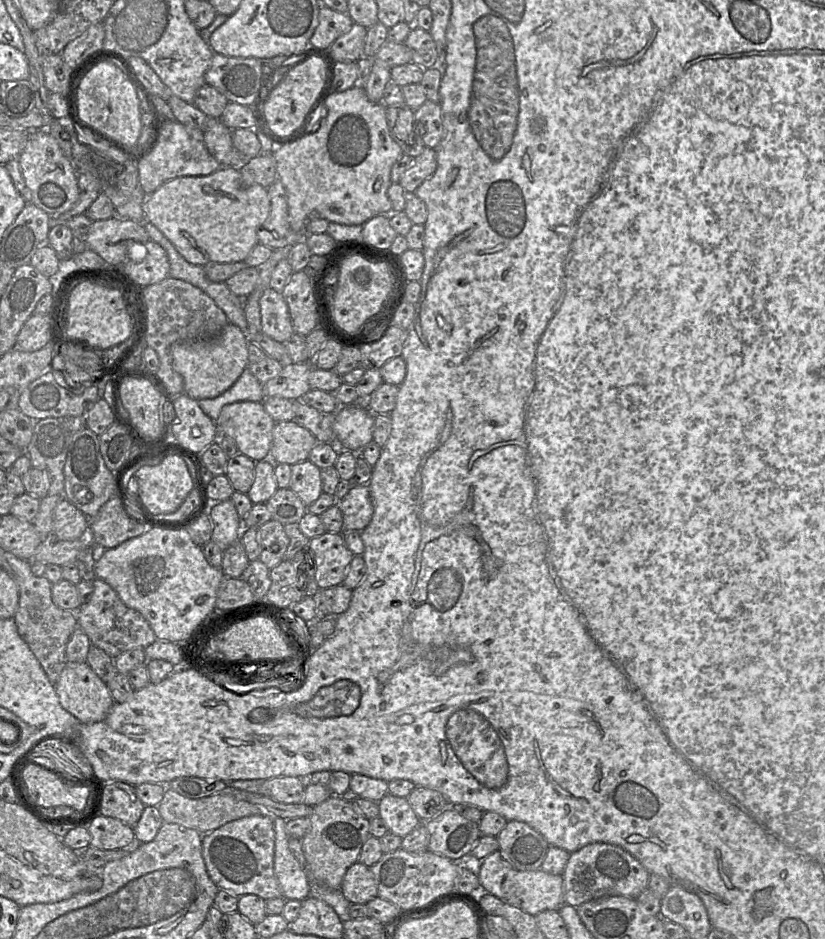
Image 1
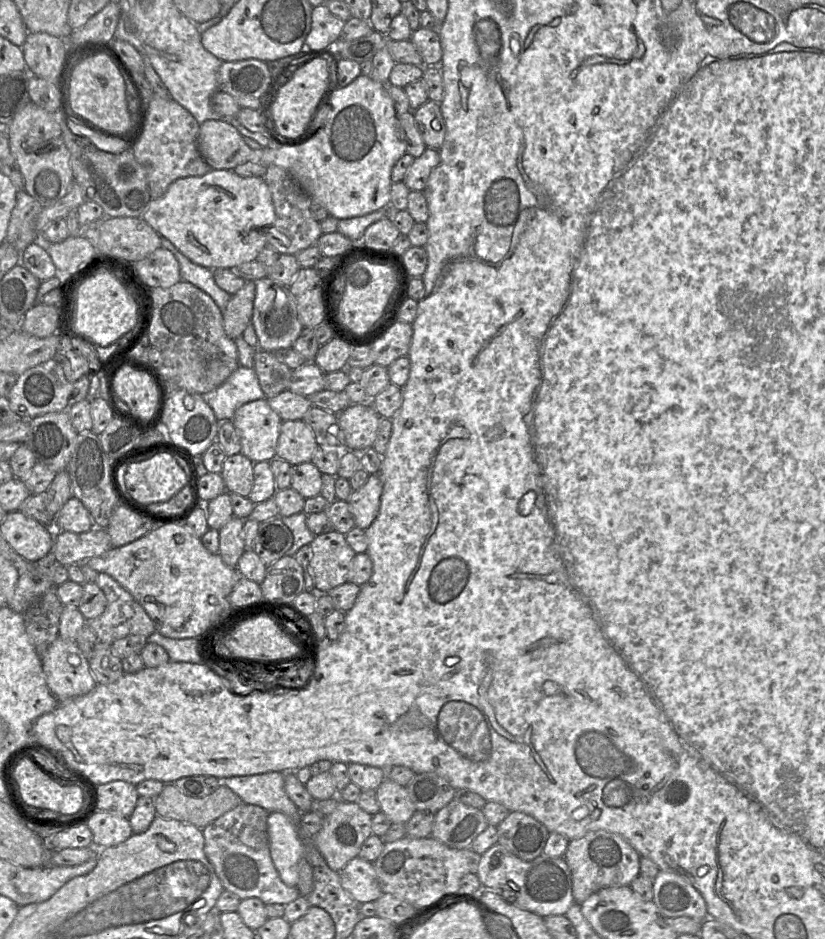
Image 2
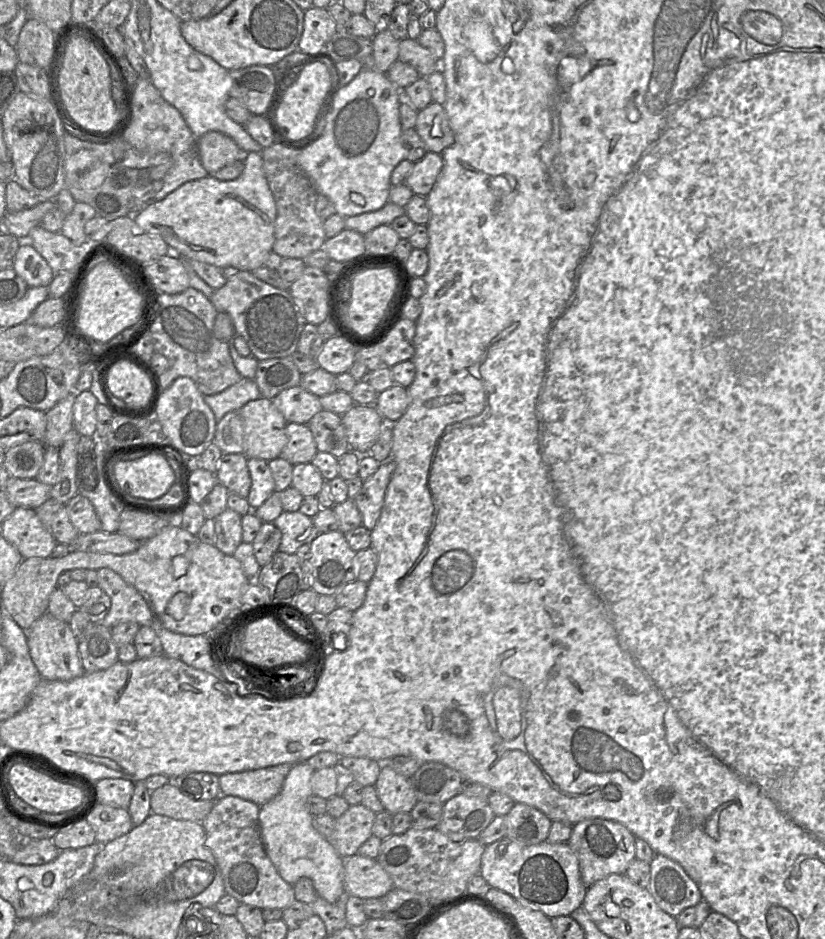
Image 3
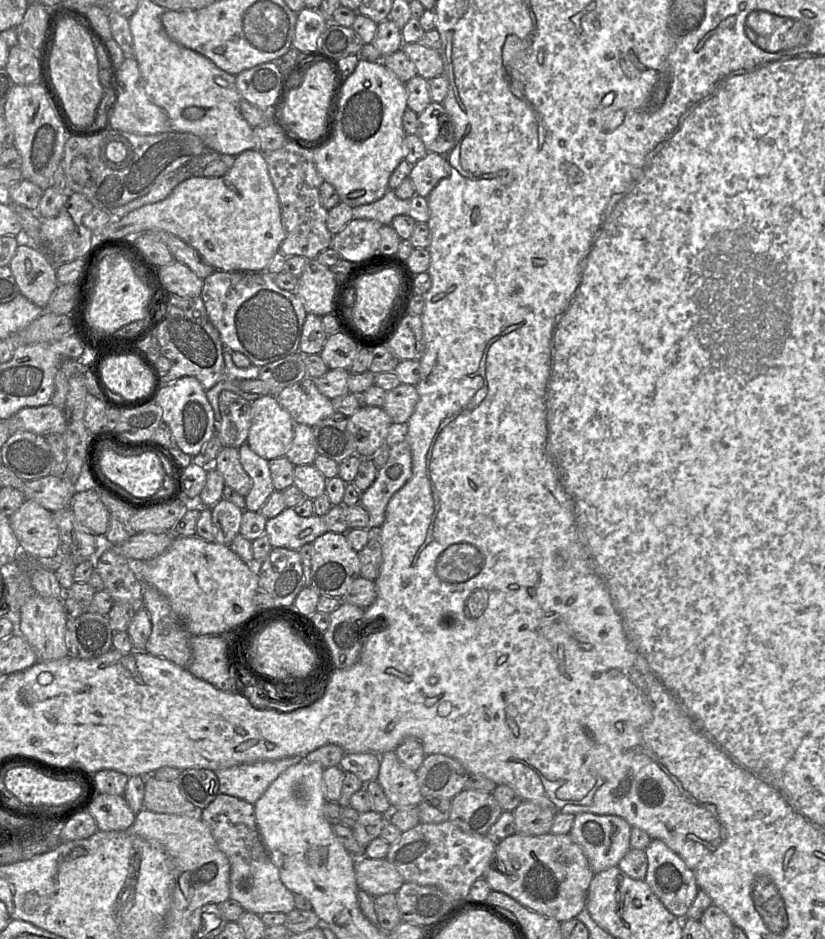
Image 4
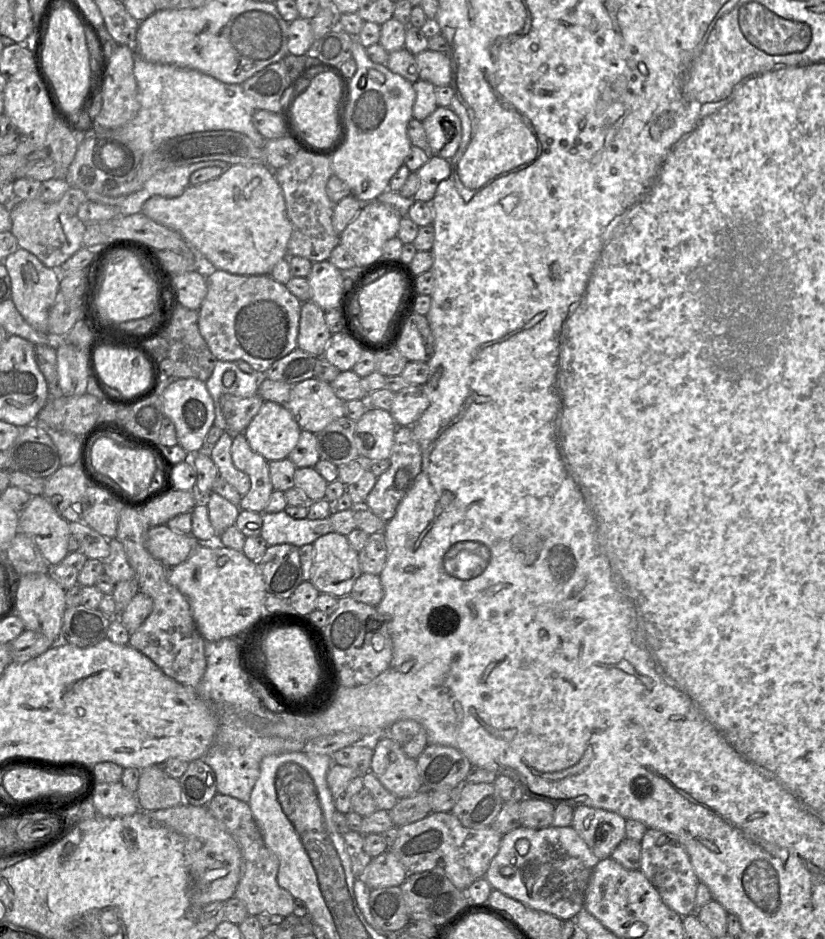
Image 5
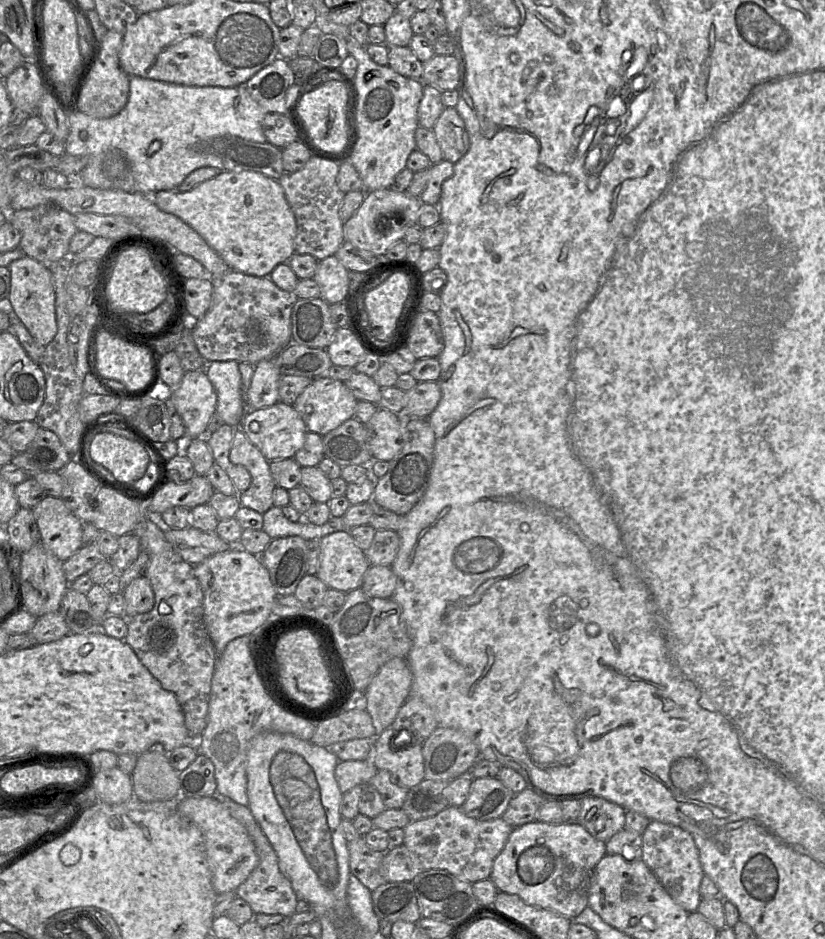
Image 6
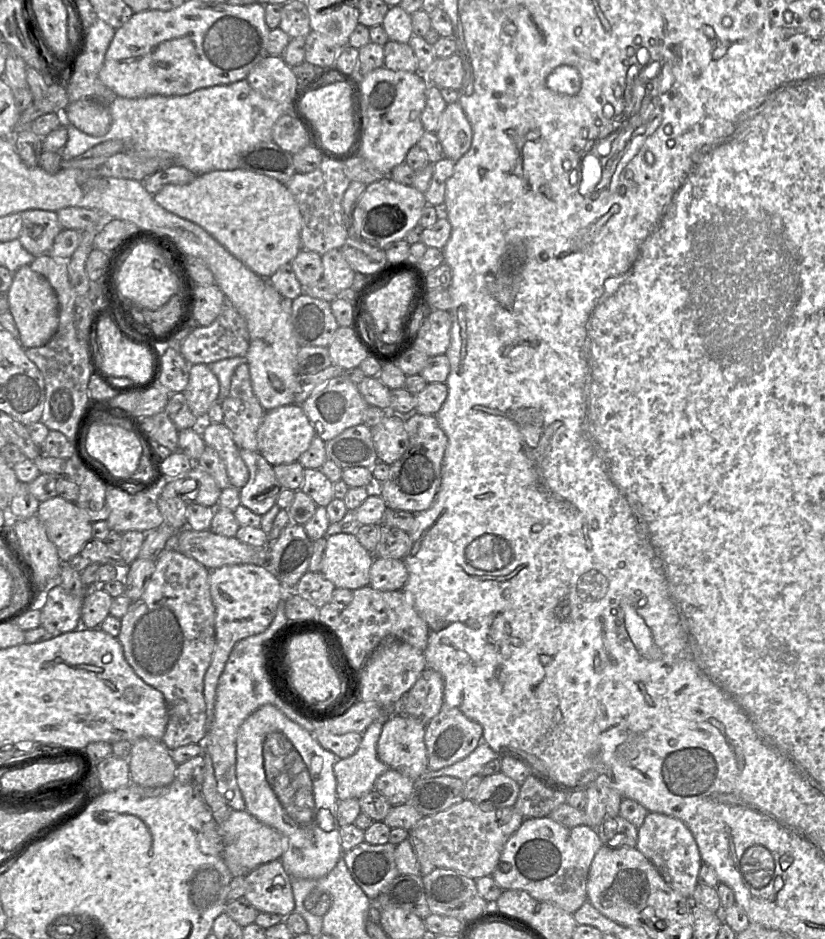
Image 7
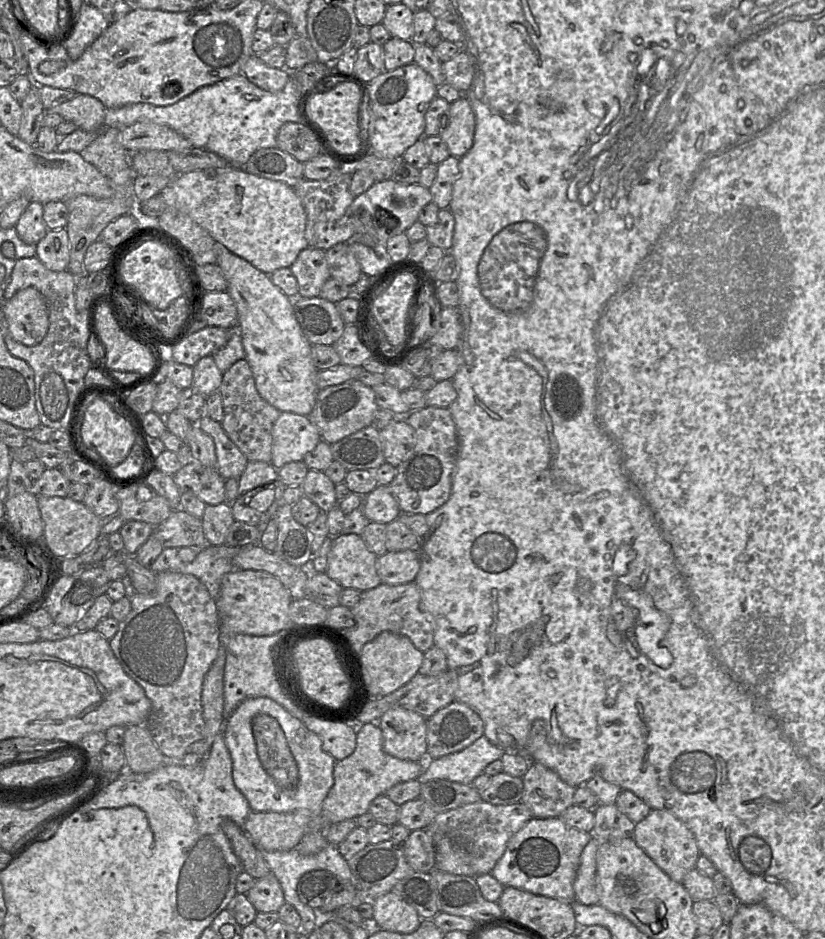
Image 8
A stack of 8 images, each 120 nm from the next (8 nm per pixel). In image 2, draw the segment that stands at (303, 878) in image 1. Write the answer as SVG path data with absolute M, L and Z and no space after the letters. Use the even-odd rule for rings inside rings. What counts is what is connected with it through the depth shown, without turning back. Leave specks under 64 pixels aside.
M271 812L267 819L270 856L281 880L296 887L299 879L298 863L304 858L304 844L288 816Z

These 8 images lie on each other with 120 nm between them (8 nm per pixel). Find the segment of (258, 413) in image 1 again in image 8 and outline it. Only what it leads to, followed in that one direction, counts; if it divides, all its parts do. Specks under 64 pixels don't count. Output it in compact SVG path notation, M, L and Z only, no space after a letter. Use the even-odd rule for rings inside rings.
M281 412L272 429L271 464L279 469L293 461L303 461L314 450L321 435L305 415Z

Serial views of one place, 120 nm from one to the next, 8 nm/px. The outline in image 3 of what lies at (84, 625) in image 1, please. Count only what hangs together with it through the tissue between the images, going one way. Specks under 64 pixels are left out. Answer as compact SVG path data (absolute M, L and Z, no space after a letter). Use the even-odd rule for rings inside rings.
M101 568L98 573L98 587L110 598L109 612L100 622L111 629L114 626L135 622L140 626L154 625L154 614L142 595L110 568Z

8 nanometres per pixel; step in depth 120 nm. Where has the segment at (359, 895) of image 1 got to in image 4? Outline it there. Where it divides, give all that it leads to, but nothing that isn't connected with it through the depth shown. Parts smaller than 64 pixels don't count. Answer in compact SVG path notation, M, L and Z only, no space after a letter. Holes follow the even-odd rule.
M357 858L355 873L358 888L373 897L396 893L405 883L396 867L387 858Z

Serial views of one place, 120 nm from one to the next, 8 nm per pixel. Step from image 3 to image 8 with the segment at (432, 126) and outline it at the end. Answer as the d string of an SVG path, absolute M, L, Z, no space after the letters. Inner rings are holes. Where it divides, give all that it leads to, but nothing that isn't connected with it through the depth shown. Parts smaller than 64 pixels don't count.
M466 96L450 103L448 117L440 137L448 146L450 155L463 157L472 148L476 128L473 107Z

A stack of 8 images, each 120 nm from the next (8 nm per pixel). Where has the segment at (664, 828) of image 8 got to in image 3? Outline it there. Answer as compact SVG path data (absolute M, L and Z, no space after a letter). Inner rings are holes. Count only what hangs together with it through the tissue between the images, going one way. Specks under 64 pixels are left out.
M655 854L650 868L649 891L658 906L671 916L676 918L683 910L698 904L703 899L697 883L675 860L661 854Z

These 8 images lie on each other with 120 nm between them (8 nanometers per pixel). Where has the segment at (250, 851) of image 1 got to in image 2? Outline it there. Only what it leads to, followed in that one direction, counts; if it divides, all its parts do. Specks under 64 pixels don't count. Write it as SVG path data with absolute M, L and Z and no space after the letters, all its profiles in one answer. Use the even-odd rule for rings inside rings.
M246 803L238 805L203 828L204 852L220 879L224 890L232 892L240 900L258 898L265 905L287 905L296 900L300 893L296 887L289 887L281 880L273 864L267 834L268 815L269 812L260 806Z

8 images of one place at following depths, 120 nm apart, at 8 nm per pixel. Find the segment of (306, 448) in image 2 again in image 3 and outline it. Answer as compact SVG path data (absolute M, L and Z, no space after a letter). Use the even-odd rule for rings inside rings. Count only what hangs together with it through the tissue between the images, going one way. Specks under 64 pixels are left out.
M287 423L287 444L281 457L292 465L309 463L318 452L312 432L307 424Z

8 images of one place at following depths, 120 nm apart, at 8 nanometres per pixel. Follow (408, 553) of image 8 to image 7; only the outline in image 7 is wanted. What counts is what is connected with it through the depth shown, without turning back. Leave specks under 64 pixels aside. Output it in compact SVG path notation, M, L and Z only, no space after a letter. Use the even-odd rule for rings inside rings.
M375 557L370 568L369 586L379 591L403 589L408 571L403 559Z

